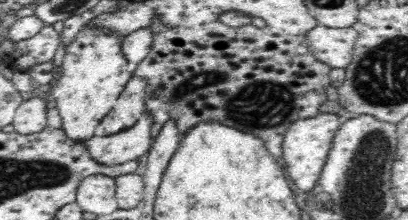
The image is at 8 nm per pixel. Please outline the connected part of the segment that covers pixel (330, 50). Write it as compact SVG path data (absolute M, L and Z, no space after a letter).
M316 25L308 32L308 47L318 60L330 65L332 69L346 69L352 60L357 38L358 32L353 26L330 28Z

